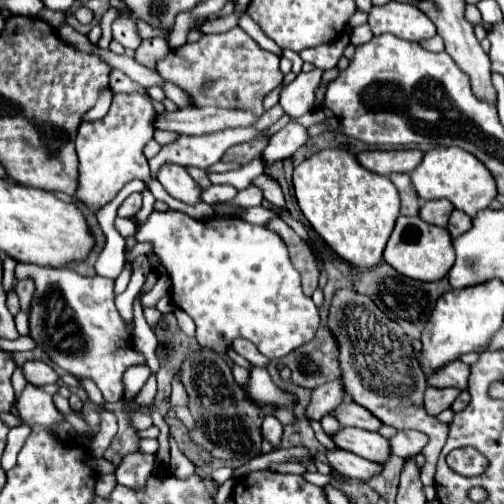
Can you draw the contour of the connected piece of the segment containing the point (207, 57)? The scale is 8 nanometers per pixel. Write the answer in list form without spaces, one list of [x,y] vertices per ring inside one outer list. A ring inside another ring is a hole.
[[[239,26],[223,34],[205,34],[193,44],[183,44],[155,64],[155,72],[187,90],[197,106],[219,106],[219,108],[245,108],[261,116],[263,98],[267,92],[277,88],[283,80],[279,70],[279,56],[263,50],[247,32]],[[205,80],[213,80],[211,88],[203,88]]]

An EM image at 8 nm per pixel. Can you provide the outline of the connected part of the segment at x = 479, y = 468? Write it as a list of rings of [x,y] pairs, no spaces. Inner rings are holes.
[[[457,448],[449,452],[447,464],[461,476],[479,476],[487,468],[487,458],[483,458],[475,448]]]

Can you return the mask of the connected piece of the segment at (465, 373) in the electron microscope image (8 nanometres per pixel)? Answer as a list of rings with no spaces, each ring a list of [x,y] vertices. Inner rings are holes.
[[[453,362],[451,366],[443,366],[443,370],[439,370],[439,374],[435,374],[435,378],[429,378],[429,384],[435,388],[459,388],[465,390],[469,386],[469,374],[471,374],[471,366],[459,362]]]

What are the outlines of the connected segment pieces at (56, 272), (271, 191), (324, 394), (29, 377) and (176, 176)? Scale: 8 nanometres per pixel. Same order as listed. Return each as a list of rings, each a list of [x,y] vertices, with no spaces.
[[[25,266],[25,276],[35,280],[35,296],[29,310],[29,336],[59,368],[89,378],[103,392],[107,402],[123,400],[123,374],[127,368],[145,364],[145,356],[129,340],[133,322],[125,322],[115,308],[113,280],[103,276],[81,276],[69,268]]]
[[[261,174],[261,176],[257,176],[257,178],[253,180],[253,186],[259,186],[259,188],[263,190],[263,196],[265,196],[269,202],[273,202],[275,206],[285,206],[281,186],[279,186],[273,178]]]
[[[341,378],[325,382],[323,386],[317,386],[313,390],[313,398],[307,406],[307,418],[321,420],[325,414],[333,412],[335,406],[339,406],[345,400],[347,400],[347,394],[345,394]]]
[[[29,360],[25,362],[23,366],[23,372],[25,372],[25,380],[33,386],[43,386],[43,384],[55,384],[59,380],[57,372],[45,364],[45,362],[37,362],[37,360]]]
[[[163,166],[163,170],[159,170],[159,182],[173,198],[185,204],[195,206],[201,202],[201,186],[187,174],[183,166]]]

